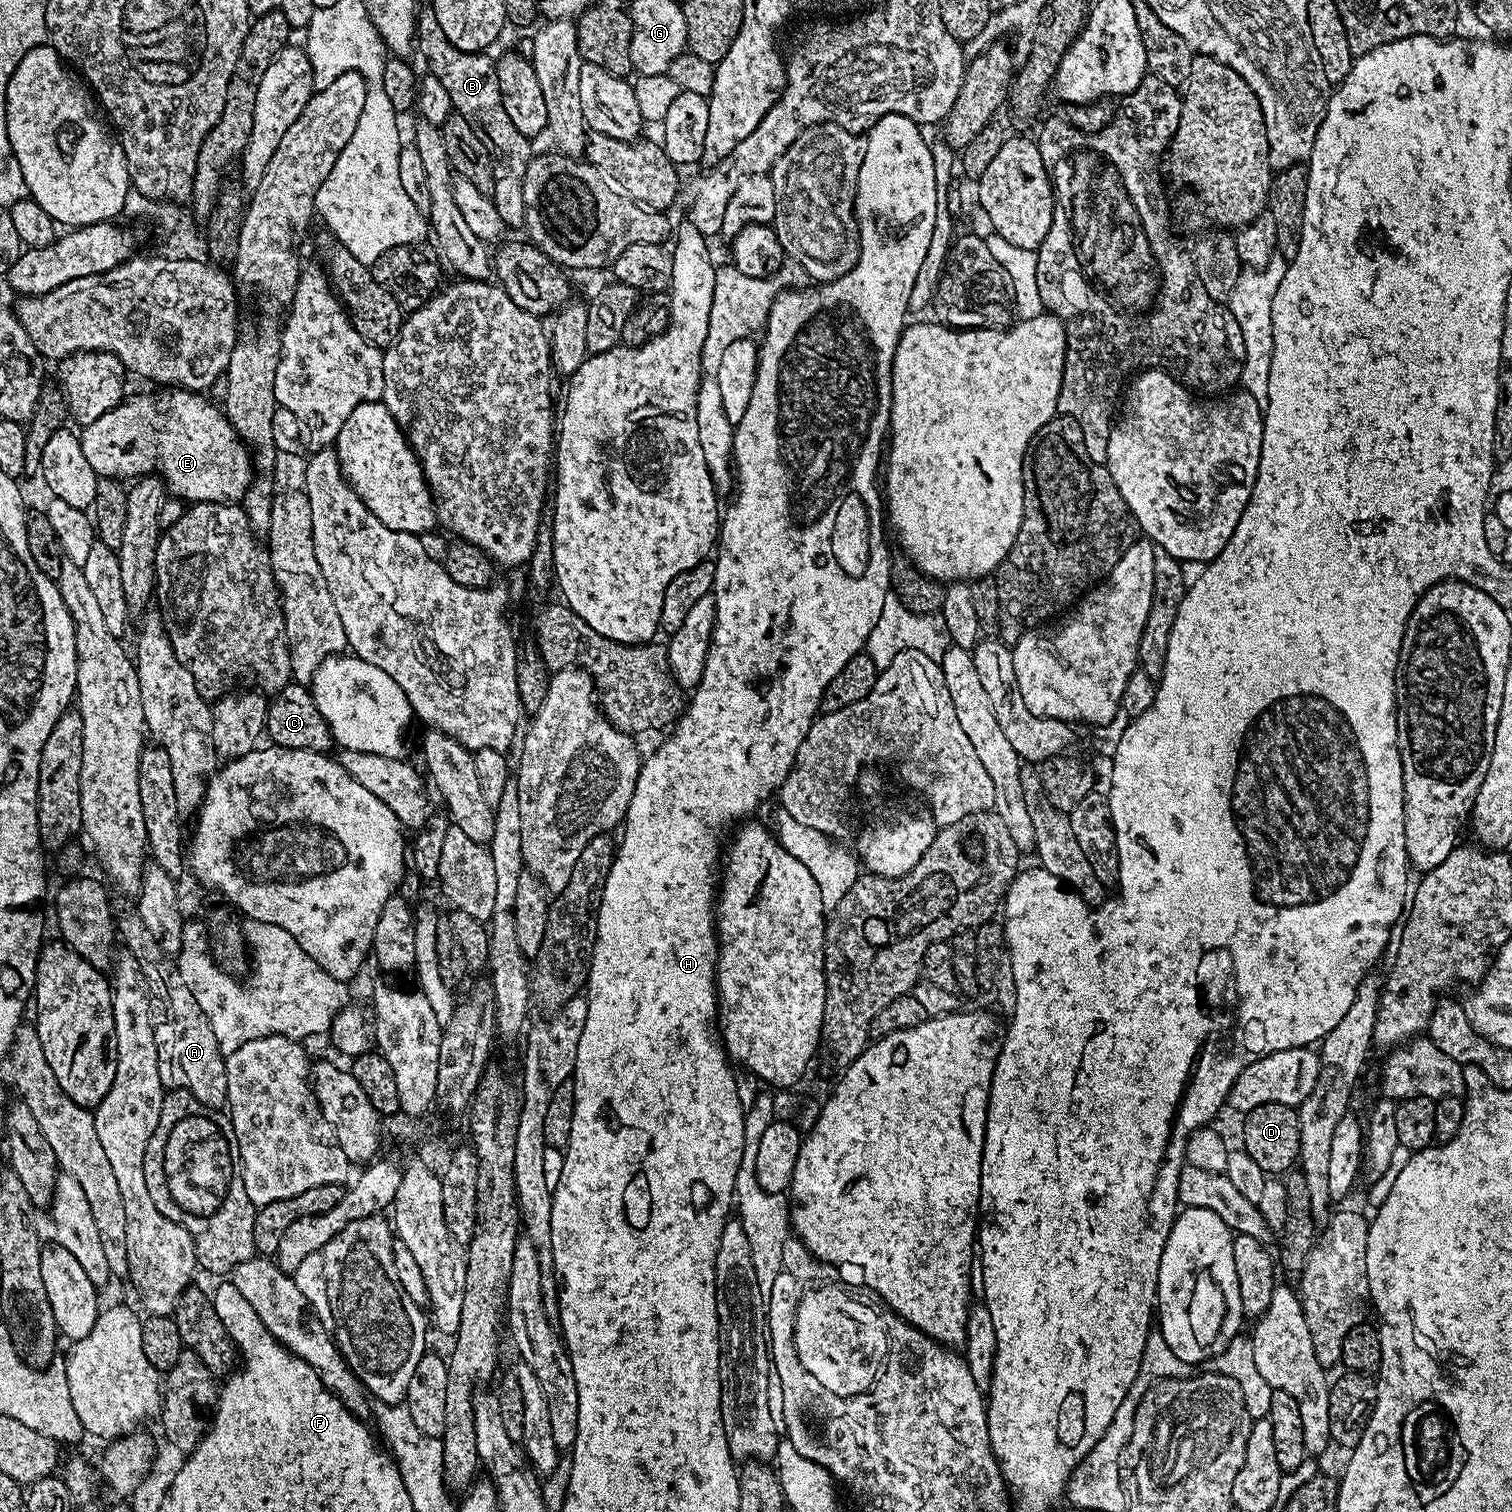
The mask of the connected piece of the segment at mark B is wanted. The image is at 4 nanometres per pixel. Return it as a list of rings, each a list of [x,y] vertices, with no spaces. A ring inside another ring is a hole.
[[[431,10],[419,13],[416,21],[418,52],[428,59],[427,71],[446,86],[446,94],[450,94],[453,109],[472,124],[472,129],[480,135],[492,155],[494,170],[494,190],[491,199],[498,208],[498,214],[504,219],[509,229],[520,228],[526,214],[524,201],[524,179],[526,170],[534,158],[533,141],[526,134],[518,134],[514,122],[506,115],[506,106],[502,106],[502,90],[498,90],[498,74],[496,60],[484,52],[463,52],[446,38],[442,26],[438,26],[438,18]]]

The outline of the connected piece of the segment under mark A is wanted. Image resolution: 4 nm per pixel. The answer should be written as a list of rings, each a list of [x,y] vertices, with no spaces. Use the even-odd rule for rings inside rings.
[[[130,914],[130,916],[119,917],[118,932],[122,940],[124,936],[125,942],[128,943],[127,951],[140,965],[140,970],[148,985],[152,1001],[152,1024],[156,1027],[154,1042],[158,1050],[160,1081],[164,1083],[165,1089],[181,1088],[194,1094],[194,1098],[198,1098],[198,1102],[217,1110],[223,1109],[228,1103],[226,1066],[224,1065],[226,1056],[220,1051],[218,1038],[214,1038],[214,1030],[210,1030],[210,1022],[206,1022],[206,1014],[202,1014],[202,1006],[198,1006],[198,1002],[194,1002],[194,994],[190,994],[190,986],[186,986],[179,967],[174,963],[173,957],[163,952],[162,946],[154,940],[154,936],[150,934],[150,930],[138,915]]]

